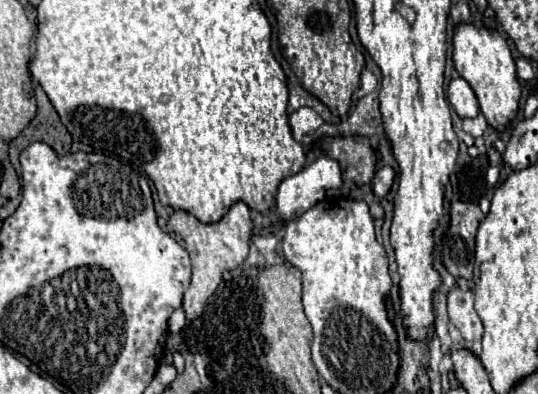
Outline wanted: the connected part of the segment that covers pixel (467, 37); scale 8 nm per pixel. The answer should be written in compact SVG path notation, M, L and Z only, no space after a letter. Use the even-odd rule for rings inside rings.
M468 23L456 25L452 43L454 43L452 61L456 71L474 89L480 103L480 111L486 117L486 121L492 127L502 131L506 123L514 119L518 111L518 99L520 99L520 83L516 77L516 65L508 49L508 43L496 29L476 29L474 25Z

